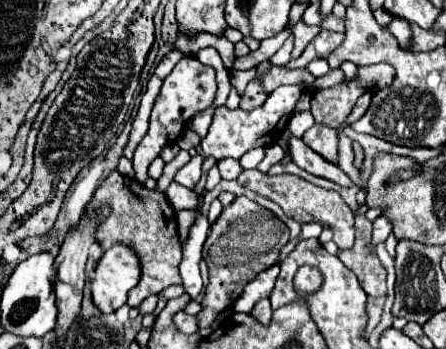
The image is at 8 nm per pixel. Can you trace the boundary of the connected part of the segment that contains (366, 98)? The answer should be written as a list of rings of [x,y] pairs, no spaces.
[[[365,92],[361,97],[359,97],[359,101],[357,101],[357,105],[355,105],[355,109],[351,111],[351,115],[347,117],[347,125],[351,125],[355,119],[359,119],[359,117],[363,117],[363,113],[367,111],[371,104],[372,94],[370,92]]]

